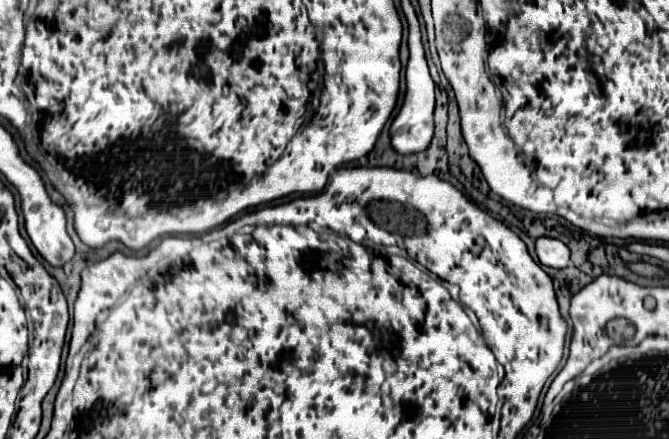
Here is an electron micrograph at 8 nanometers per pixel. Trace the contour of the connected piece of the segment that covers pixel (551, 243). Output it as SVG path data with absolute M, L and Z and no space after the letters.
M541 237L537 239L537 257L543 265L547 267L555 267L555 269L563 269L571 263L569 259L569 247L559 241L559 239L551 239L551 237Z

